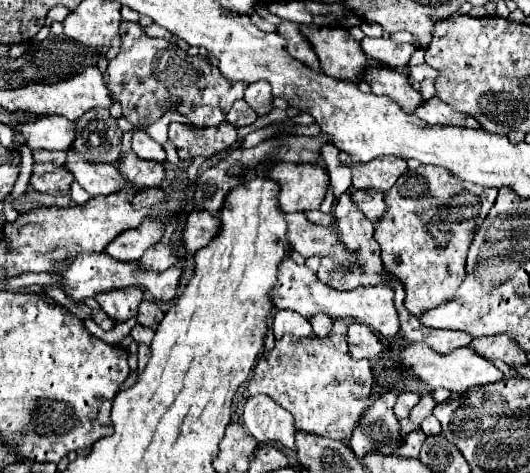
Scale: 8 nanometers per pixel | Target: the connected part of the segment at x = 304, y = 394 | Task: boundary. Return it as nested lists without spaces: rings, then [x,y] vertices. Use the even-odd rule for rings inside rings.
[[[336,319],[334,329],[326,337],[294,337],[284,335],[274,349],[264,353],[248,381],[248,393],[264,393],[280,407],[292,413],[294,425],[300,431],[316,433],[330,439],[346,441],[360,423],[374,385],[374,375],[368,359],[354,359],[348,353],[346,325]]]

